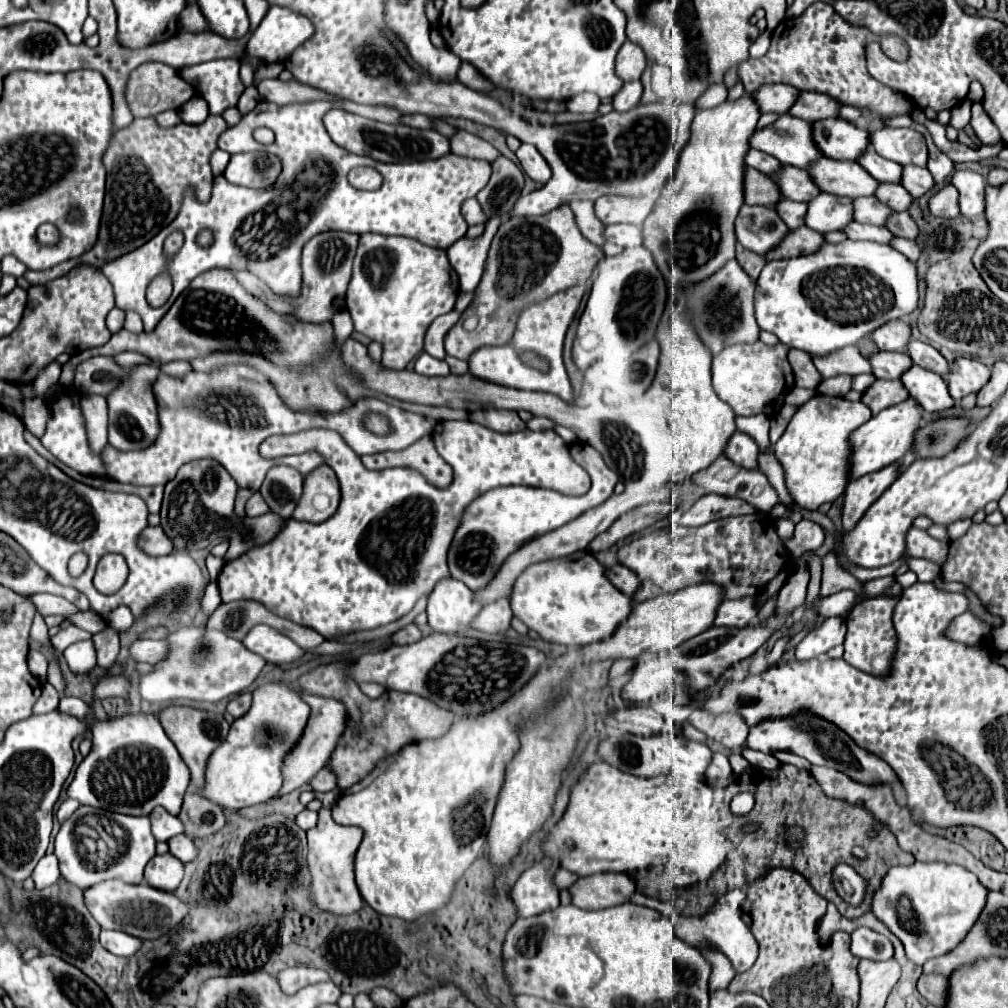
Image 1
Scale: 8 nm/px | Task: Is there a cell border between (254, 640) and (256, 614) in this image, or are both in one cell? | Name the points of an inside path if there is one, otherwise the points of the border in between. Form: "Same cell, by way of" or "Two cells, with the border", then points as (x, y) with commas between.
Two cells, with the border (241, 641), (254, 626), (267, 624), (278, 630), (278, 632), (285, 634), (288, 638), (291, 638), (307, 653)

